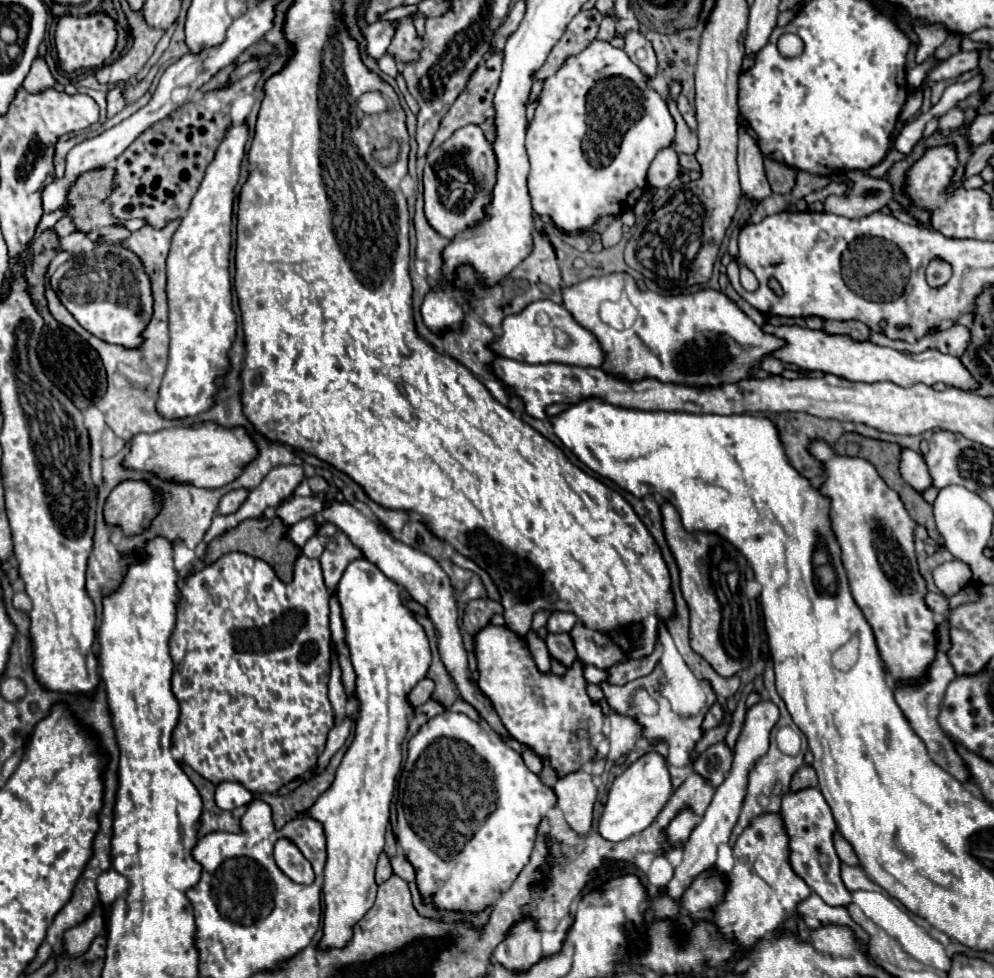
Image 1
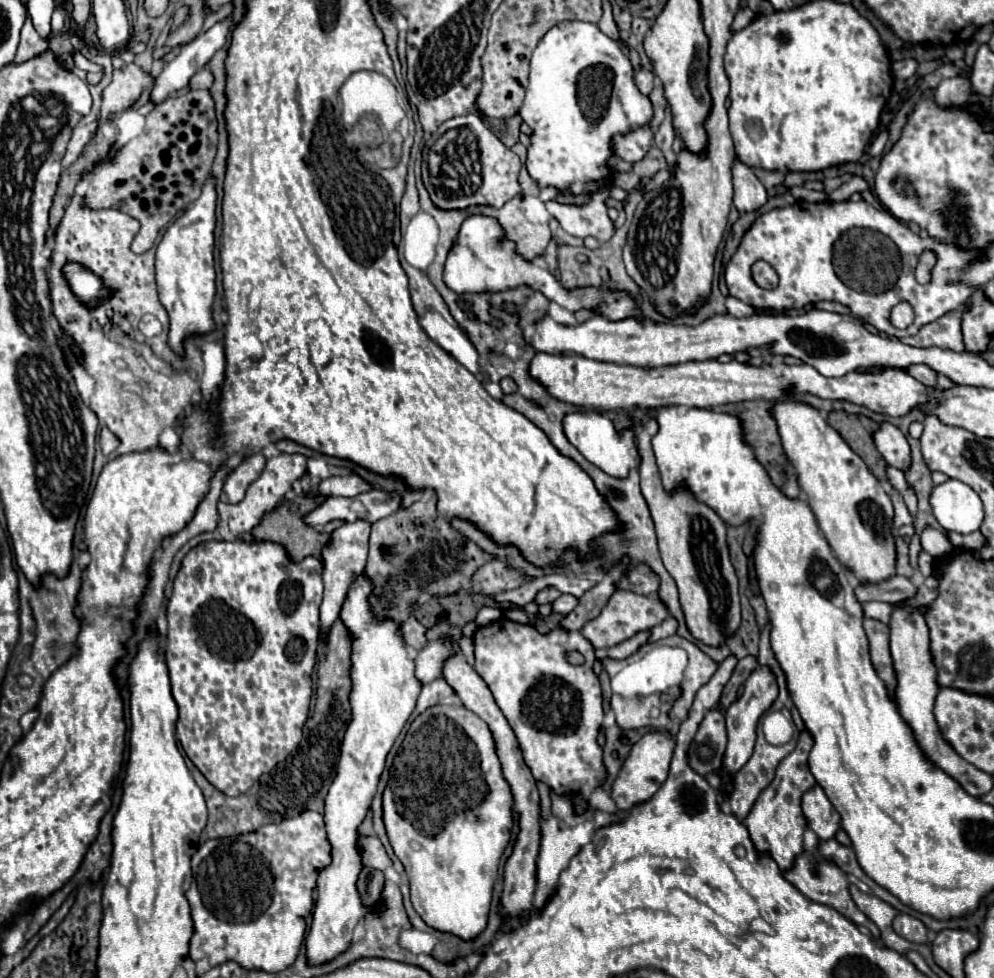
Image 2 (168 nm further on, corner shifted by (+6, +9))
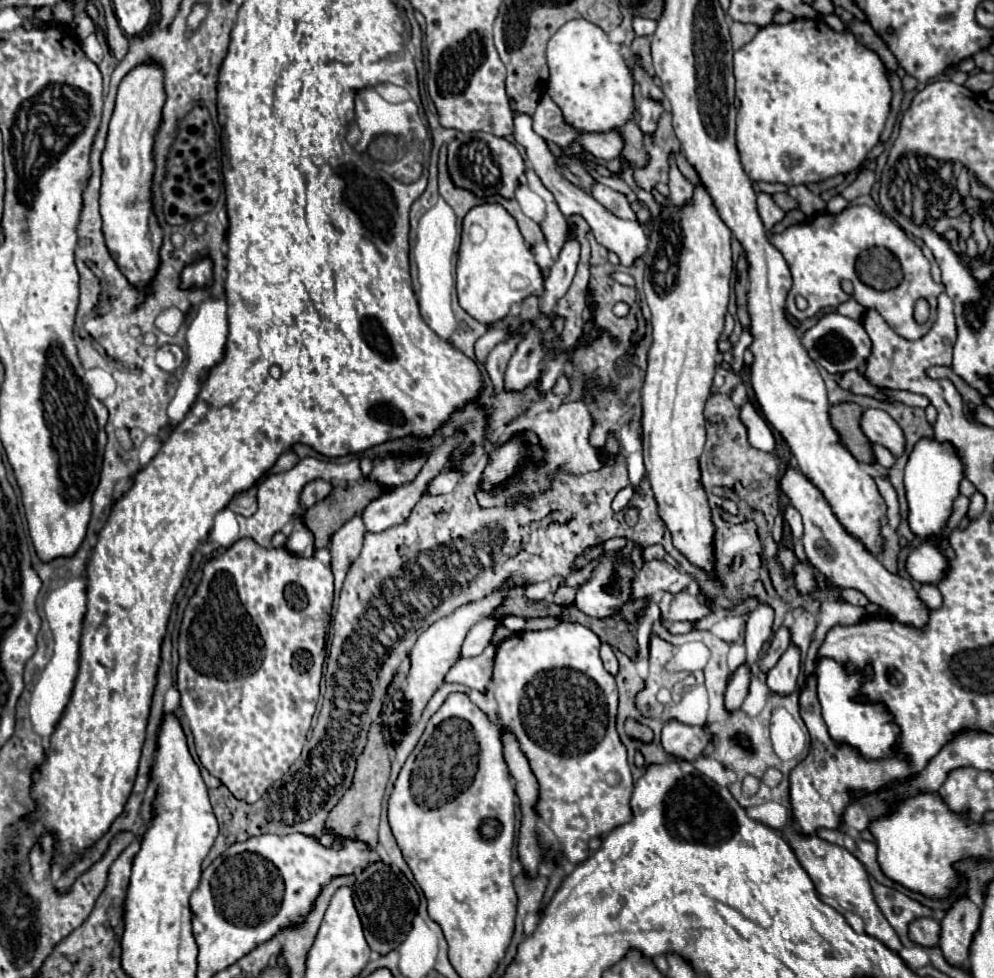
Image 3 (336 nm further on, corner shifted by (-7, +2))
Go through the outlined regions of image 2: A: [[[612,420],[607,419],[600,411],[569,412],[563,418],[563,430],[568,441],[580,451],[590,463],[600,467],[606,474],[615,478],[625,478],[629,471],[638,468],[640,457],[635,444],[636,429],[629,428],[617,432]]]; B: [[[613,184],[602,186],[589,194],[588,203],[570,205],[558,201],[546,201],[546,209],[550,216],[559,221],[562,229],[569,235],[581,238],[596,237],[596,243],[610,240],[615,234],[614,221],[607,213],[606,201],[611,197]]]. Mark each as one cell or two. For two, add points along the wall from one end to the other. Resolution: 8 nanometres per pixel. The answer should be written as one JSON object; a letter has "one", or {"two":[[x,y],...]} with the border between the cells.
{"A":"one","B":"one"}

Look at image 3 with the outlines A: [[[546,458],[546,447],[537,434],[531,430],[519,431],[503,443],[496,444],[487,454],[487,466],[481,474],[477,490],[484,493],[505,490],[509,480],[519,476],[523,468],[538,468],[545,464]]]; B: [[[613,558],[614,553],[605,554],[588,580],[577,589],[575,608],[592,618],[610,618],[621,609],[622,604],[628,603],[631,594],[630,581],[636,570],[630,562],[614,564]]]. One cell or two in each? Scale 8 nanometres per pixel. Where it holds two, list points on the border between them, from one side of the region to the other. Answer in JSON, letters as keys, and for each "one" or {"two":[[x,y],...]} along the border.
{"A":"one","B":"one"}

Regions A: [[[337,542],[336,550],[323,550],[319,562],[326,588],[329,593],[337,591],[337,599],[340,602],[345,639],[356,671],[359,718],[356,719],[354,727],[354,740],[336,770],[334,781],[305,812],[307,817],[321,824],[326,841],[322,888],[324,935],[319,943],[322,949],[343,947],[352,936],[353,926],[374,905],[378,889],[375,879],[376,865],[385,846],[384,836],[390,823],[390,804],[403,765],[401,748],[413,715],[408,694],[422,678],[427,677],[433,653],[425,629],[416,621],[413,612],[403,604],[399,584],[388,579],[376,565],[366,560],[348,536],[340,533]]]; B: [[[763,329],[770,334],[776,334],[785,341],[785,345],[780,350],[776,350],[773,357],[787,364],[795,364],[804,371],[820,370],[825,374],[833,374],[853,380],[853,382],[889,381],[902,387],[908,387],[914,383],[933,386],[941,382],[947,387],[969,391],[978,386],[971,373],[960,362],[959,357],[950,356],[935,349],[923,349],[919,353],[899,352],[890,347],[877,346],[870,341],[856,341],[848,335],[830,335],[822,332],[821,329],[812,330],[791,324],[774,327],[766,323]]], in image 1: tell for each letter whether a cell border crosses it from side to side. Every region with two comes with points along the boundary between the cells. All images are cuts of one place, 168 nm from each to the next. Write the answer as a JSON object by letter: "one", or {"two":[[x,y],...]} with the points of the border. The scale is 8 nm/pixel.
{"A":{"two":[[362,557],[353,559],[345,567],[337,581],[337,590]]},"B":"one"}

